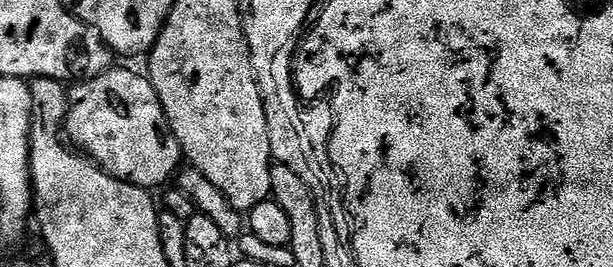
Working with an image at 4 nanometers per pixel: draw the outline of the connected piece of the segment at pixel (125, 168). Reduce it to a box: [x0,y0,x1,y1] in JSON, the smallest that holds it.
[64,68,182,188]

